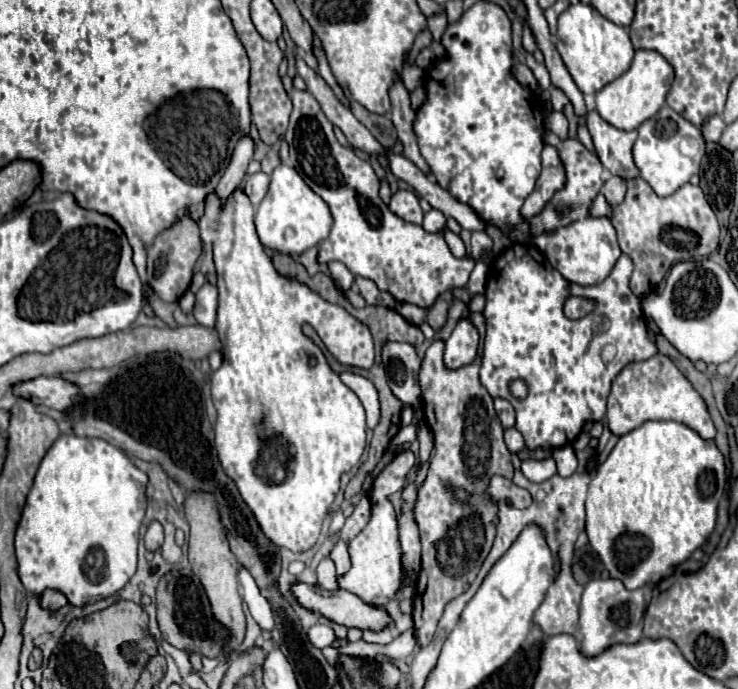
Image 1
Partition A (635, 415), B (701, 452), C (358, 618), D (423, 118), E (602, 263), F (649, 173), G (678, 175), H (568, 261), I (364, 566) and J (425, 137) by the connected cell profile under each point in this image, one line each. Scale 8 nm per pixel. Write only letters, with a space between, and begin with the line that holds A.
A
B
C
D J
E H
F G
I

